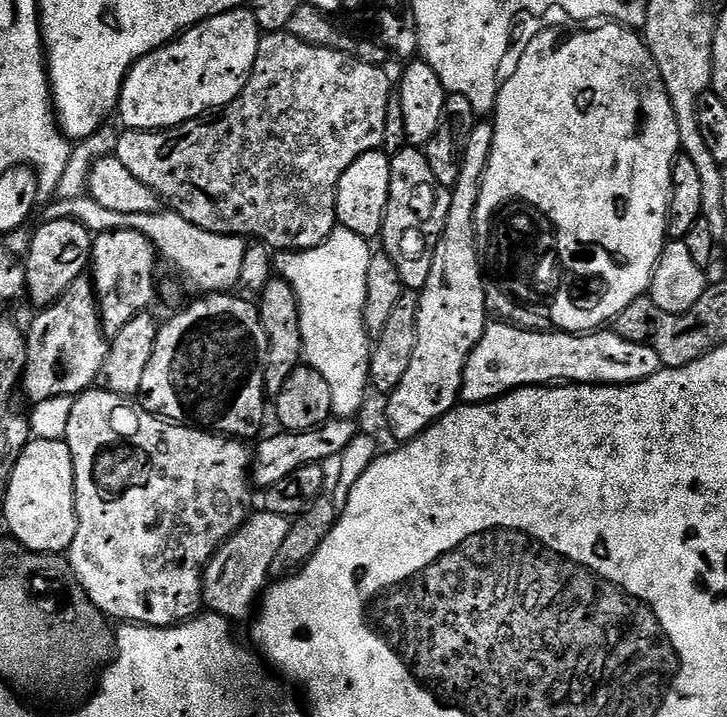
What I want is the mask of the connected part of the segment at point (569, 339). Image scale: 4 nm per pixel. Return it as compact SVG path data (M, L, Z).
M507 322L499 323L489 323L466 362L460 387L460 400L465 404L497 400L516 388L563 384L636 384L639 380L650 378L662 367L658 354L654 354L650 346L630 342L615 330L531 332L525 328L515 328Z

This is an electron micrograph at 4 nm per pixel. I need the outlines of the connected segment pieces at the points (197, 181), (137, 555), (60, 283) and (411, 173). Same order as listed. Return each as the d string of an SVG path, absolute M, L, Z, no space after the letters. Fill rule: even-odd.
M288 31L269 32L261 35L256 61L244 88L230 103L224 105L215 114L205 115L199 120L188 120L176 128L162 128L155 132L141 132L139 130L124 130L119 133L115 155L138 182L146 182L150 190L154 190L165 201L170 203L171 211L186 218L202 230L212 231L218 235L230 235L251 238L256 242L263 242L273 250L287 250L289 252L305 252L307 248L316 248L338 226L336 219L336 195L338 182L350 166L362 154L383 149L386 134L386 106L394 95L394 84L388 81L389 73L378 66L370 66L366 62L349 56L347 52L339 52L333 48L314 46L302 38L298 38Z
M99 390L81 392L74 399L63 438L64 443L70 446L76 487L76 533L74 542L68 547L66 559L72 566L72 573L86 590L90 602L94 602L94 606L98 606L98 610L105 616L116 622L144 624L147 628L169 628L192 619L201 611L204 602L204 567L212 561L217 550L247 522L253 511L254 488L250 483L250 452L235 438L213 434L195 426L169 422L159 416L151 416L139 406L131 408L128 404L131 403L126 402L123 396Z
M43 221L40 229L32 232L32 241L23 257L24 269L28 271L27 299L36 303L37 309L55 304L62 294L79 276L89 271L92 262L92 242L94 236L86 226L76 221Z
M405 146L391 157L390 198L386 206L382 250L394 262L405 289L419 290L430 278L434 250L444 233L446 218L450 214L452 193L430 170L430 162L419 148Z

